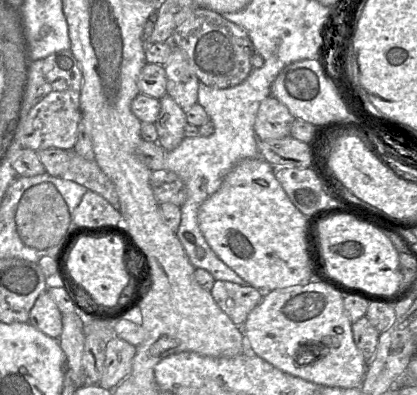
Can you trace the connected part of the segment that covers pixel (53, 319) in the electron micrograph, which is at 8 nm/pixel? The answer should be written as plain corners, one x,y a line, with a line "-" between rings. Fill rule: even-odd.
45,291
39,295
29,315
29,323
51,338
58,339
63,329
63,314
51,295

